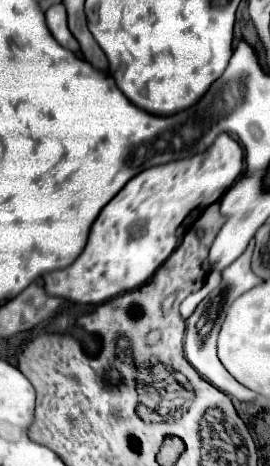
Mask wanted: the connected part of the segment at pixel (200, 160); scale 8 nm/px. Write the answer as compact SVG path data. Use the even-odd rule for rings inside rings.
M222 133L204 153L156 165L134 175L100 211L82 255L70 267L46 273L44 289L48 295L72 303L104 303L116 295L138 289L170 257L202 211L236 183L242 173L242 163L244 151L240 143L228 133Z

